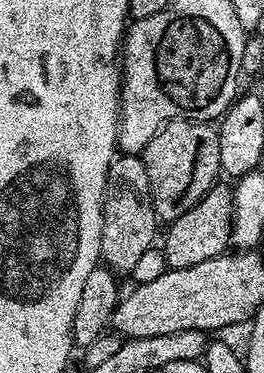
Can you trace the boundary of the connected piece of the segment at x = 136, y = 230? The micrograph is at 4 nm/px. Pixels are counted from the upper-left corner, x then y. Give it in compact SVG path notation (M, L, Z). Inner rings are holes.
M115 155L106 175L106 189L102 203L102 255L101 263L115 274L129 274L132 266L143 256L144 250L155 247L154 235L160 221L154 214L148 189L150 179L141 155Z

